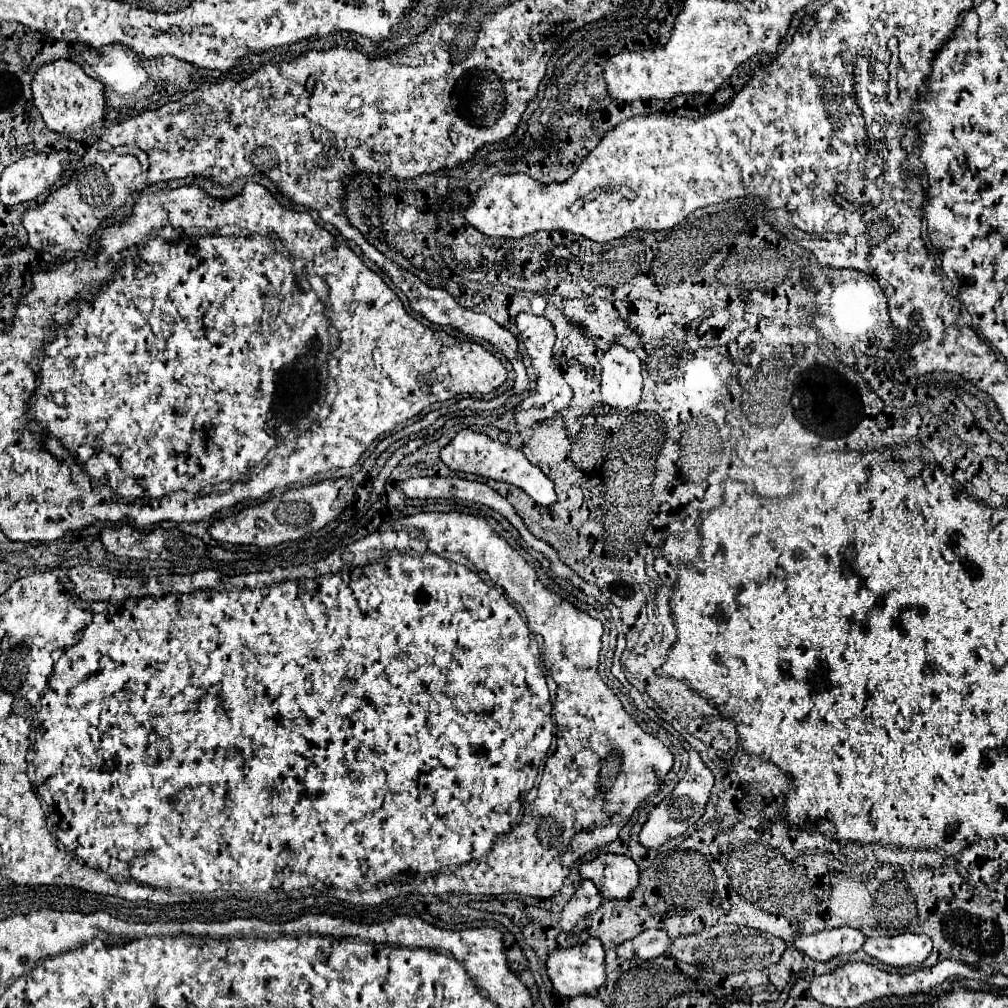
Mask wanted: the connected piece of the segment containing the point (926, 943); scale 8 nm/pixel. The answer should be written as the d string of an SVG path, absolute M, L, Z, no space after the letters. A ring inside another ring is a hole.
M900 934L894 938L866 938L862 950L888 966L918 966L932 952L932 940L920 934Z

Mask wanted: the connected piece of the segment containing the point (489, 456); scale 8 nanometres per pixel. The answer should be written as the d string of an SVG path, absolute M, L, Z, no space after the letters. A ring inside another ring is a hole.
M460 430L448 442L448 446L442 448L440 460L450 470L454 470L454 472L470 472L470 474L478 474L482 478L490 478L490 480L500 480L500 482L514 484L514 486L522 488L540 506L552 506L556 502L554 484L552 484L552 480L548 480L542 474L542 470L538 466L530 464L526 460L526 456L518 448L512 448L506 442L500 442L500 440L492 440L486 434L482 434L482 432Z

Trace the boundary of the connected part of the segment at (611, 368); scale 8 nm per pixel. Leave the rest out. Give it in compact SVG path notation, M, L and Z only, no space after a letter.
M614 342L604 352L602 366L602 400L612 408L624 410L634 408L640 402L642 394L642 374L640 374L640 358Z

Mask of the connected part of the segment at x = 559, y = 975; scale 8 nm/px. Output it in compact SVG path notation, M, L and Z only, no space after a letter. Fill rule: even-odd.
M588 938L582 944L576 944L572 948L554 948L546 958L546 972L552 980L552 986L562 996L578 996L588 994L594 988L600 988L604 984L606 972L604 972L604 948L598 938Z

